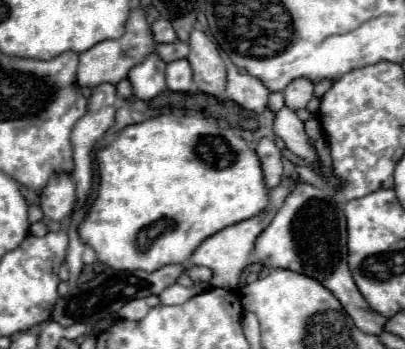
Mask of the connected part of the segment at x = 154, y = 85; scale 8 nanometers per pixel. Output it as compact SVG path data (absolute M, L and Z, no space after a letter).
M151 53L141 65L129 71L129 81L133 95L141 101L151 101L165 91L165 67L167 63L159 59L157 53Z

